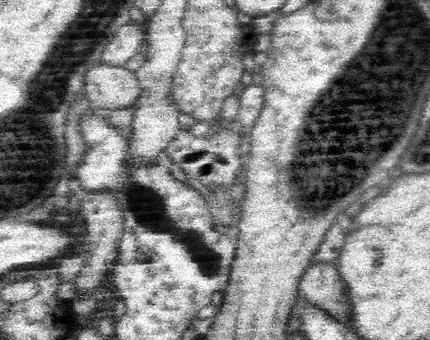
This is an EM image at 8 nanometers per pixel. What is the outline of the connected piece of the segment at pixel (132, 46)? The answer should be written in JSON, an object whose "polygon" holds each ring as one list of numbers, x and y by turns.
{"polygon":[[126,23,115,29,114,37,108,41,99,64,108,67,125,67,129,60,138,54,144,40,144,25]]}

